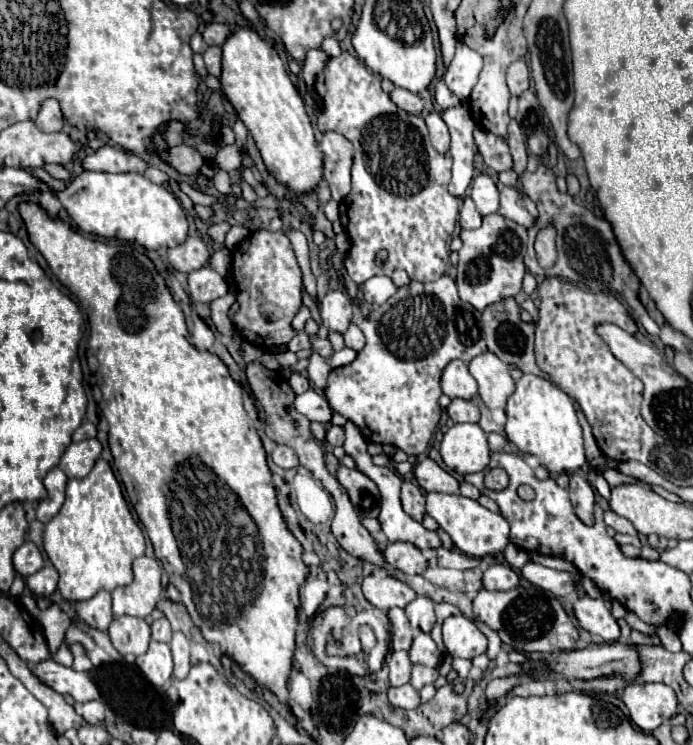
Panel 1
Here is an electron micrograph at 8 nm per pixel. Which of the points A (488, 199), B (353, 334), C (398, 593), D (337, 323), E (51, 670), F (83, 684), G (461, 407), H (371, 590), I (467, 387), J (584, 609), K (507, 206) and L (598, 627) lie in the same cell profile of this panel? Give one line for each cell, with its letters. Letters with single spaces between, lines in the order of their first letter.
A
B
C H
D
E F
G
I
J L
K

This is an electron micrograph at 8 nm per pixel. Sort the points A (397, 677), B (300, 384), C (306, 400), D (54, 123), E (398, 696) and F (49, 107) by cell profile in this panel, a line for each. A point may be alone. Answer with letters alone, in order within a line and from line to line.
A
B
C
D F
E

